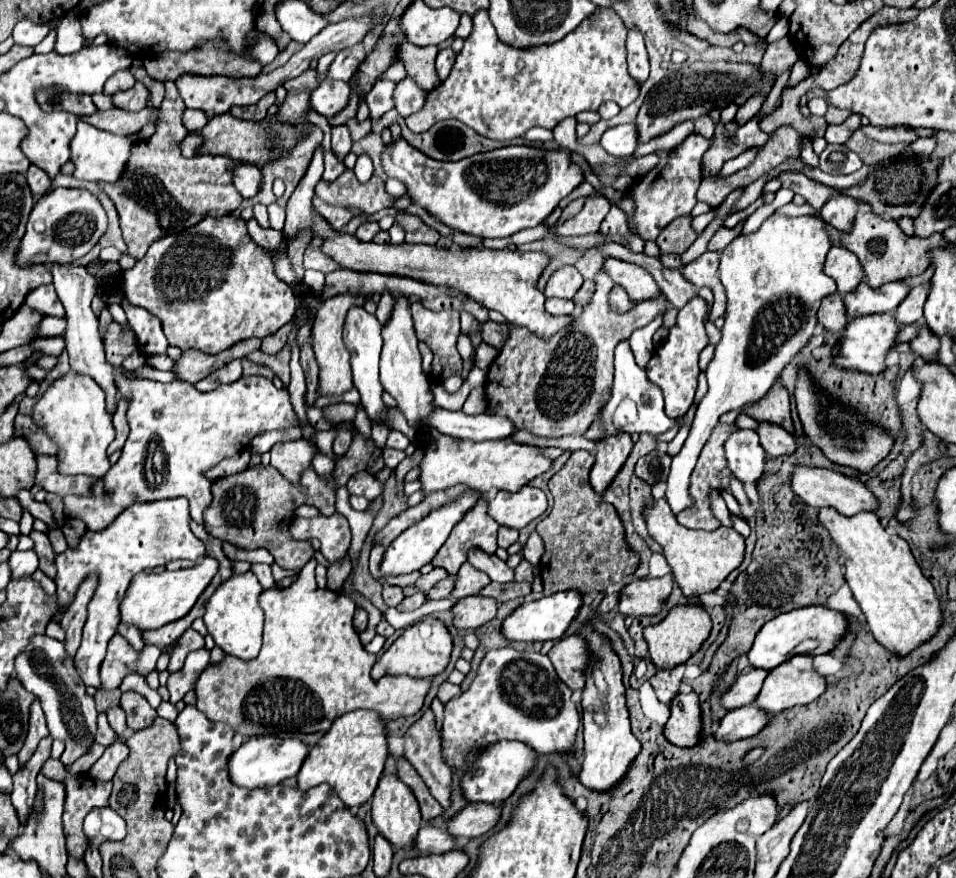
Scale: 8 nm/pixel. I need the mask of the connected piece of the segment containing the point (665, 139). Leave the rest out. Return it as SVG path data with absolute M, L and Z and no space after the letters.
M687 120L679 123L669 132L652 139L647 144L637 147L634 154L628 157L628 159L636 159L658 150L672 149L676 145L680 144L688 135L692 134L693 132L693 120Z

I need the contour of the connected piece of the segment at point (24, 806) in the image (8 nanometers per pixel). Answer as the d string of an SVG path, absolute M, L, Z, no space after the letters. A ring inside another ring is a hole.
M48 735L38 743L38 749L24 763L24 767L20 767L14 773L14 791L10 797L22 823L24 823L24 817L28 817L32 809L32 803L36 797L36 775L40 773L40 765L50 757L50 747L52 747L52 737Z

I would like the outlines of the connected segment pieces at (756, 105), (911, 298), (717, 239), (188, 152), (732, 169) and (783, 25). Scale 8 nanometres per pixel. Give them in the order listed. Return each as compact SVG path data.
M754 95L746 105L742 105L740 109L738 109L738 113L736 113L736 119L738 121L742 121L742 125L748 121L748 119L752 119L758 111L760 111L760 107L762 107L762 95Z
M922 283L914 289L910 289L908 297L896 307L896 321L900 325L908 325L908 323L916 323L922 319L922 307L924 307L924 301L926 301L926 295L928 295L928 283Z
M740 221L736 227L732 227L732 229L728 229L728 227L724 227L724 229L718 229L716 231L716 235L710 239L710 243L708 243L708 249L710 251L718 251L720 253L720 249L724 249L734 237L738 237L740 233L742 233L742 225L744 225L744 221Z
M188 135L182 143L180 143L180 149L182 149L182 155L184 157L192 157L194 153L196 153L196 147L202 143L202 139L200 137L196 137L196 135Z
M750 147L750 149L746 149L744 153L740 153L738 157L734 157L734 159L730 159L730 161L726 161L724 163L724 167L722 167L722 171L718 173L720 177L726 177L726 175L732 175L732 173L736 173L736 171L740 171L740 169L744 169L746 165L750 165L754 159L756 159L756 155L758 155L758 147Z
M780 17L776 23L774 23L774 27L770 29L770 33L768 33L768 43L774 43L774 41L778 41L778 39L782 39L782 37L786 37L788 35L788 19L786 17Z

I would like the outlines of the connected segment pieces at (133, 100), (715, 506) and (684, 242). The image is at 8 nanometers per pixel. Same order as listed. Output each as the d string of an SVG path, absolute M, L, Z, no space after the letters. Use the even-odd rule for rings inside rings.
M136 81L136 85L132 89L114 93L114 105L128 109L128 111L140 111L146 107L148 101L148 89L142 81Z
M712 489L712 491L710 491L710 495L708 495L708 499L710 499L710 507L712 507L714 517L716 517L722 525L730 527L730 525L732 525L732 523L730 523L730 511L728 511L728 507L726 507L724 499L720 497L720 493L718 493L716 489Z
M678 217L672 225L668 225L664 231L660 231L656 243L662 253L680 253L682 255L692 245L696 233L690 227L690 219L692 217Z

